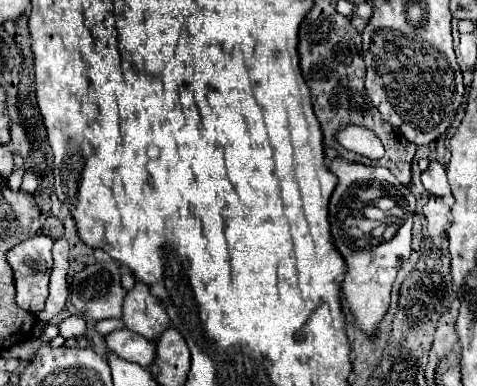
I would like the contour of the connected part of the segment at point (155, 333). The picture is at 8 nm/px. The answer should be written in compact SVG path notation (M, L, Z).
M136 281L136 285L128 291L122 319L128 329L152 341L156 341L170 327L170 317L164 303L160 303L142 281Z

